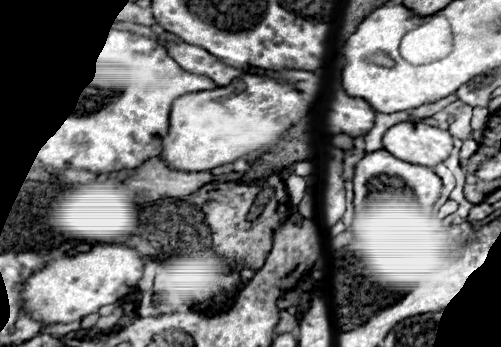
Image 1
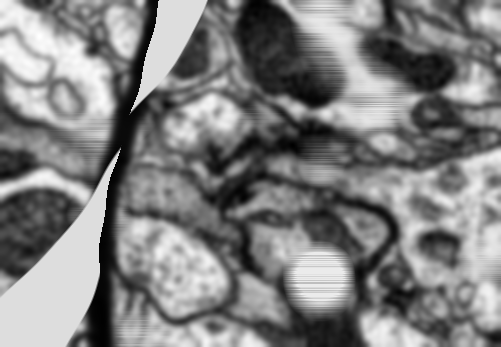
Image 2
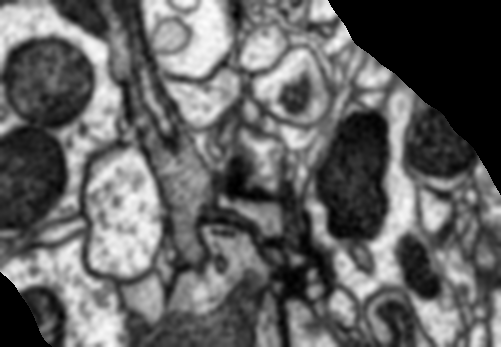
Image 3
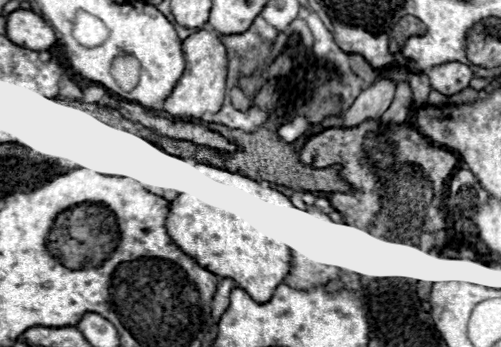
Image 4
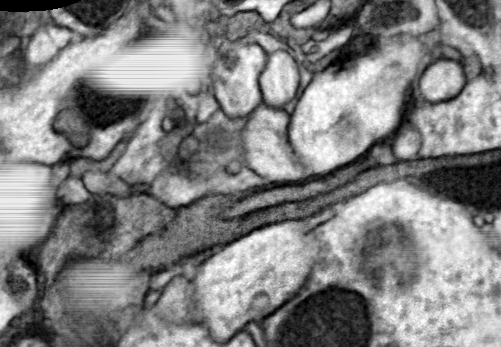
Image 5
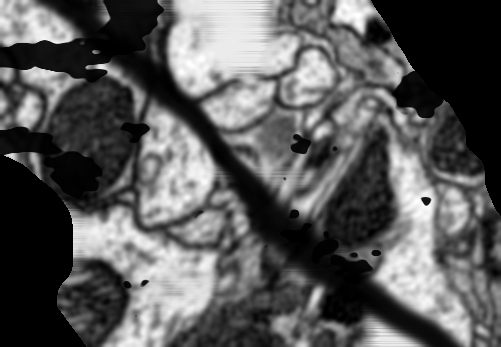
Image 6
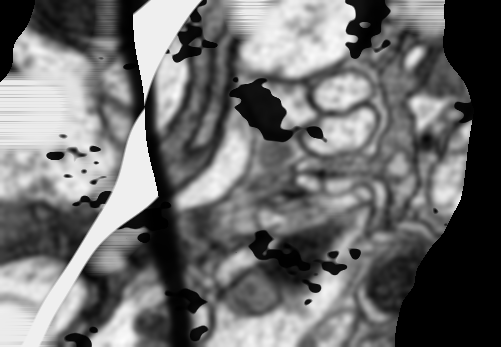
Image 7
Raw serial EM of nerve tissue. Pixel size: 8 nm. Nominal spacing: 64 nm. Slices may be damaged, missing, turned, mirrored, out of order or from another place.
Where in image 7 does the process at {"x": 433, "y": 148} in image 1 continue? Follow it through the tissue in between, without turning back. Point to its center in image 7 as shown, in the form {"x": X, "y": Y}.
{"x": 337, "y": 94}

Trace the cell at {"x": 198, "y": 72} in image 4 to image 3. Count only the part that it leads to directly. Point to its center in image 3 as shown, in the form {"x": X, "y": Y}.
{"x": 200, "y": 106}

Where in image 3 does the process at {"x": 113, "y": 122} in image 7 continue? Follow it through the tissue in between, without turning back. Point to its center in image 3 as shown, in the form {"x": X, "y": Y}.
{"x": 145, "y": 297}

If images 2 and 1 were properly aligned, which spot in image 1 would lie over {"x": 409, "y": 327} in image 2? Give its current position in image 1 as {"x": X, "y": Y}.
{"x": 95, "y": 302}

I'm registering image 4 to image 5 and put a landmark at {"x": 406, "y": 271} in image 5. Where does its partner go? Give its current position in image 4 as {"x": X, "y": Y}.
{"x": 67, "y": 252}

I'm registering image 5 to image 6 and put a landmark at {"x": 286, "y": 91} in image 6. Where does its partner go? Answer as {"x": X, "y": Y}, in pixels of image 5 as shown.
{"x": 244, "y": 106}

